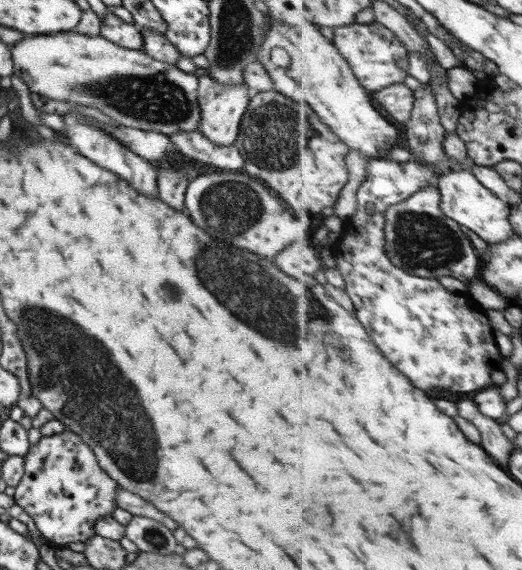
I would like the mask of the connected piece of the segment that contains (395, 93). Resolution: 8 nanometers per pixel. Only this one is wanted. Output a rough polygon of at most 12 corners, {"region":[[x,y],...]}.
{"region":[[405,83],[371,93],[399,123],[413,119],[417,96]]}

